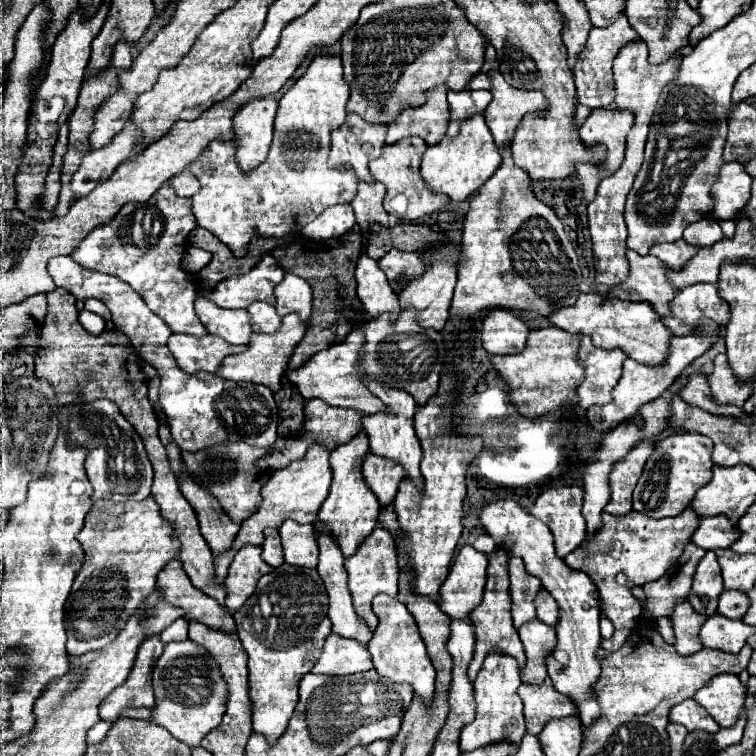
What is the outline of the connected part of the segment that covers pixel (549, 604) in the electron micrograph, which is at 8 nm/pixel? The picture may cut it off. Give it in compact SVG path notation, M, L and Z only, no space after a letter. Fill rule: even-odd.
M541 589L541 595L537 595L535 599L535 607L537 607L537 619L555 627L559 621L559 607L555 603L555 599L549 595L549 591Z

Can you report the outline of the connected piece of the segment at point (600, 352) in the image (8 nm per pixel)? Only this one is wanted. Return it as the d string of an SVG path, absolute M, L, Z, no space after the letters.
M589 337L581 339L579 359L585 363L585 381L579 385L579 407L589 409L591 405L611 403L611 391L622 374L627 355L617 355L621 349L599 349Z

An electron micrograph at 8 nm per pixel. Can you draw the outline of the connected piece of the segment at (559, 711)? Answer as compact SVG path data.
M549 677L541 685L523 683L519 687L519 697L525 705L523 713L527 721L527 733L531 735L539 735L545 723L549 723L551 719L563 719L577 713L573 703L569 703L569 699L557 693Z

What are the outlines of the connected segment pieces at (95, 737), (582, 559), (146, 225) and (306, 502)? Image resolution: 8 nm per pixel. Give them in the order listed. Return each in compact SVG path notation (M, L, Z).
M97 723L91 731L89 731L89 735L87 735L87 745L95 745L95 743L101 743L103 739L105 739L105 735L107 735L107 731L111 729L111 725L109 723Z
M689 507L681 515L665 517L665 519L651 519L645 513L637 513L637 511L631 511L629 515L621 515L621 517L603 513L601 527L591 535L591 539L587 539L581 547L577 547L577 551L571 551L565 557L567 567L587 573L591 581L597 585L601 613L615 625L613 637L603 639L601 643L603 649L617 651L625 643L629 631L633 631L641 615L641 607L629 607L632 587L645 585L665 575L667 569L683 553L683 547L689 543L693 531L697 529L697 523L699 519L697 515L693 515Z
M163 183L147 203L125 203L109 223L95 227L75 247L71 259L77 259L81 267L115 275L129 283L143 297L147 307L173 329L173 333L203 337L207 329L193 309L197 289L191 275L181 267L189 247L189 233L195 227L197 223L191 215L191 199L179 197L169 183Z
M313 443L309 447L305 459L289 463L283 469L277 469L269 477L269 483L265 483L265 487L261 489L263 503L261 503L259 511L255 511L247 519L247 523L241 525L241 531L239 531L237 541L233 543L229 555L215 557L215 573L217 573L219 583L225 579L227 569L229 569L229 565L231 565L231 561L235 557L233 555L235 551L239 551L245 543L251 543L251 545L261 545L263 543L263 529L267 529L267 527L281 527L283 521L287 521L287 519L293 519L293 521L297 521L301 525L315 523L317 511L319 511L321 503L325 501L325 497L329 495L329 487L331 487L331 479L333 479L331 465L329 465L329 453L331 451L323 443Z

